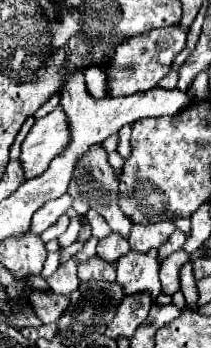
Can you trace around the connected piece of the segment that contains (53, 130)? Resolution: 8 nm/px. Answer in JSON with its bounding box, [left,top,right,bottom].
[19,106,69,178]

